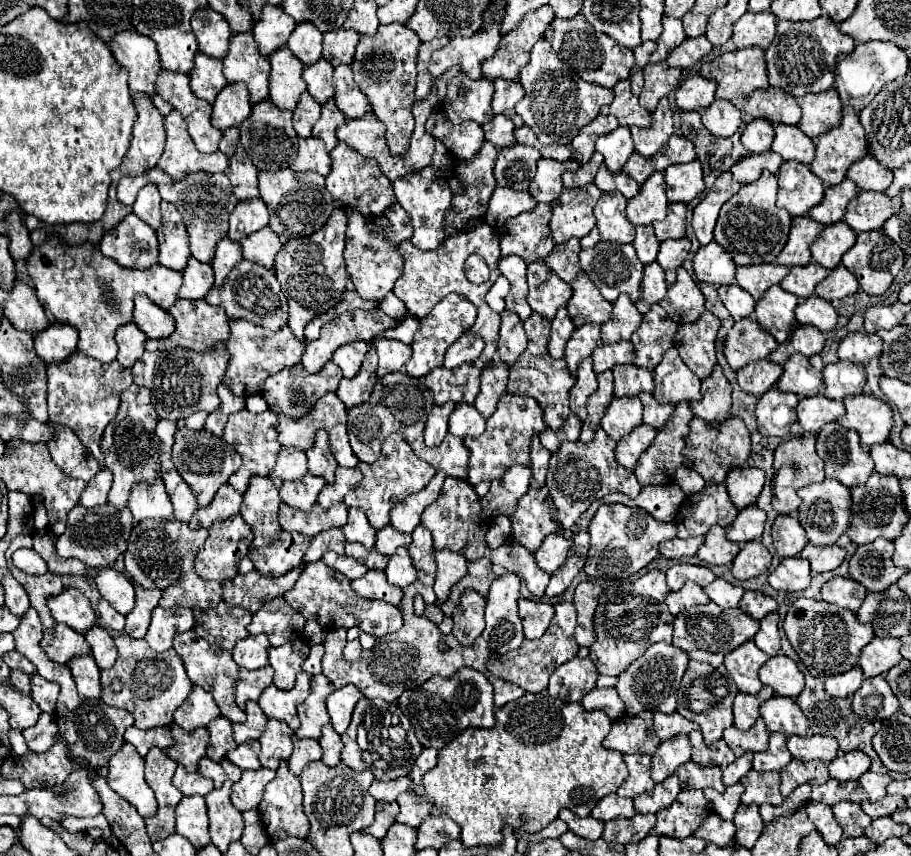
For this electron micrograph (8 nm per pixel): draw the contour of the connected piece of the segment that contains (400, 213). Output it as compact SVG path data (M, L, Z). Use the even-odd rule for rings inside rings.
M394 203L392 207L388 207L388 211L384 213L390 223L390 235L386 237L378 237L378 235L368 235L366 223L368 217L362 217L360 213L346 209L348 213L348 231L346 231L346 251L344 251L344 261L346 261L346 269L350 273L350 279L358 291L358 295L366 301L376 301L382 303L382 299L392 293L396 279L402 275L402 267L404 261L402 257L396 253L396 243L410 239L412 237L412 225L410 225L410 217L404 211L404 207L400 203Z

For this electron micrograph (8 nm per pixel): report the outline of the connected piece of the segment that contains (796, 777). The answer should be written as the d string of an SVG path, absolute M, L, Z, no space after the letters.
M792 759L782 771L782 787L780 793L782 797L788 797L788 793L802 785L802 783L826 783L828 777L828 767L822 761L800 761L800 759Z

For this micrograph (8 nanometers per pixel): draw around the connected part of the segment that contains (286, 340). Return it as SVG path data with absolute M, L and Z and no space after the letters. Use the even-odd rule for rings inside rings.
M238 319L238 321L230 321L230 329L232 329L232 335L226 343L230 351L230 363L224 377L224 385L230 387L234 395L240 395L240 397L260 395L268 375L274 375L284 367L292 367L302 359L304 343L292 335L290 327L284 327L278 333L270 333L268 329L256 327L250 321Z

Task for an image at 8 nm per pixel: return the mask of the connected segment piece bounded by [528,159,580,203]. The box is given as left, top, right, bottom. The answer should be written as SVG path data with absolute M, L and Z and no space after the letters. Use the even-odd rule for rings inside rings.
M540 159L536 177L528 189L530 195L538 203L552 203L562 193L562 173L564 171L578 171L578 167L580 165L572 159L564 161L564 163L554 161L554 159Z

